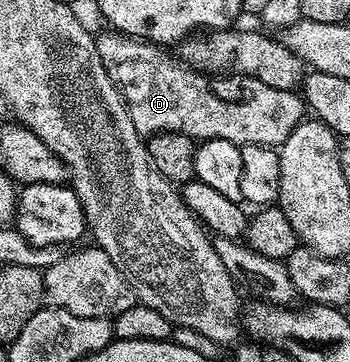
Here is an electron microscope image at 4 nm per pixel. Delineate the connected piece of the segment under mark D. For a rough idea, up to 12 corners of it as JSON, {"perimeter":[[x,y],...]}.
{"perimeter":[[115,30],[98,58],[145,138],[279,149],[299,91],[202,73]]}

